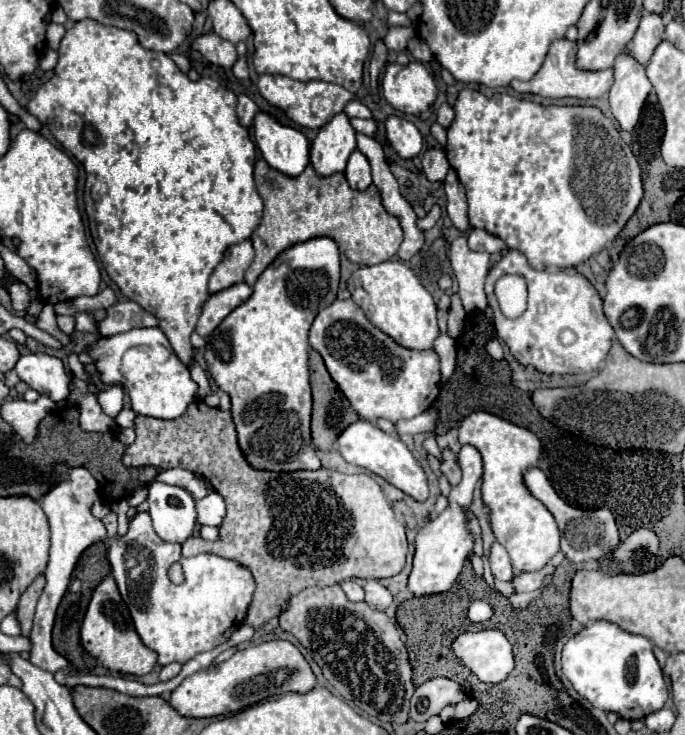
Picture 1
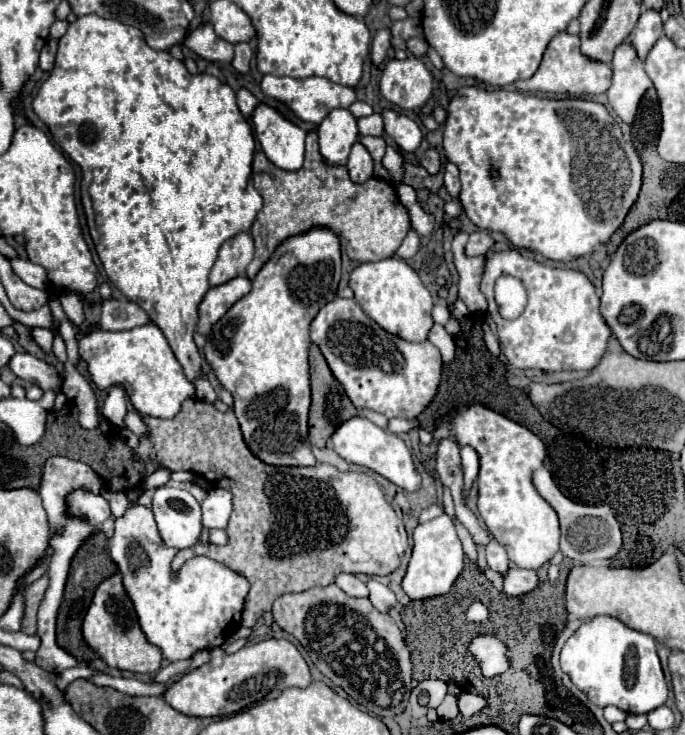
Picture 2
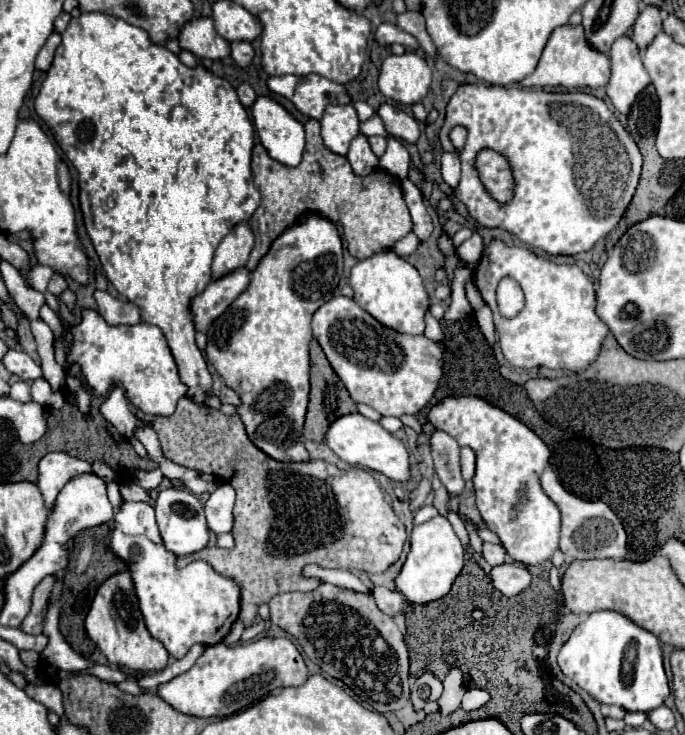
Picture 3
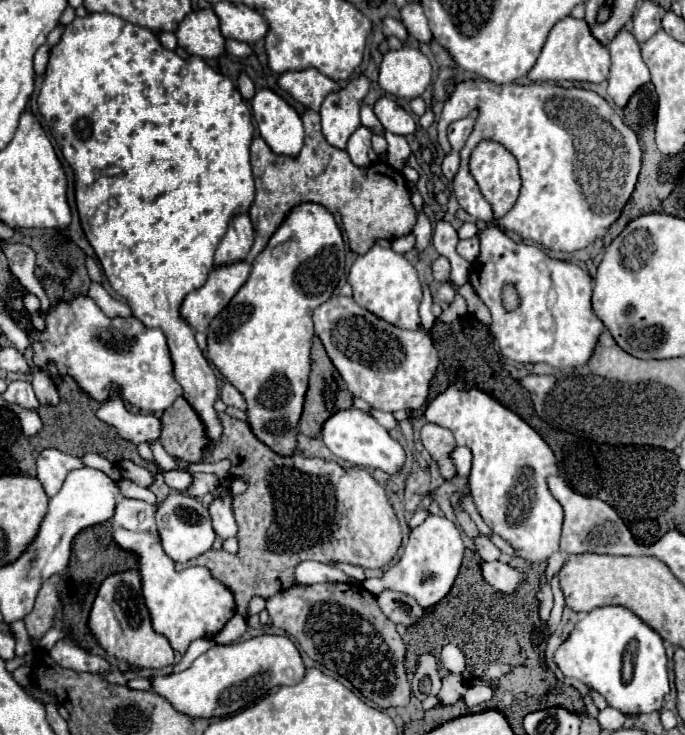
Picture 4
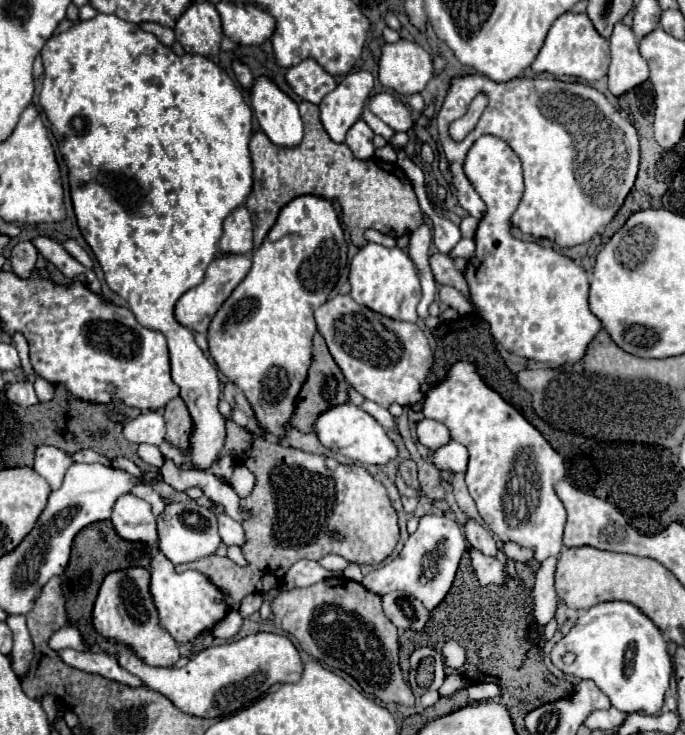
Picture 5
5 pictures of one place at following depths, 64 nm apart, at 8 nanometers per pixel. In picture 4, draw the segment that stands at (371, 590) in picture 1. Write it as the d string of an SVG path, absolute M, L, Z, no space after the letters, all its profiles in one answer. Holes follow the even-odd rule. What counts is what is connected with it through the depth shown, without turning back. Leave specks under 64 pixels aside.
M384 590L376 596L380 610L394 622L394 624L404 624L410 626L414 624L420 616L422 616L422 608L416 604L416 600L412 600L410 596L402 594L402 592L392 592L392 590Z

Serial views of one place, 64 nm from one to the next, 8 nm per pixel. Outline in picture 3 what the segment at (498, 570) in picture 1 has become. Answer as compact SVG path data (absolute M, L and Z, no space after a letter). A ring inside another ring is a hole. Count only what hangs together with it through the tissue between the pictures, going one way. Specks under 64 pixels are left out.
M484 544L484 560L490 564L490 566L500 566L504 564L504 558L506 558L506 552L500 544Z

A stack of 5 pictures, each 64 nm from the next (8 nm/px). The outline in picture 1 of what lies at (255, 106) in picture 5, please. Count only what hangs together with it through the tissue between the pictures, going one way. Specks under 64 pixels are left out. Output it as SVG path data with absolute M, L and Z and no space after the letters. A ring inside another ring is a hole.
M258 112L254 118L254 140L270 168L296 178L308 166L310 142L290 126L278 124L272 116Z

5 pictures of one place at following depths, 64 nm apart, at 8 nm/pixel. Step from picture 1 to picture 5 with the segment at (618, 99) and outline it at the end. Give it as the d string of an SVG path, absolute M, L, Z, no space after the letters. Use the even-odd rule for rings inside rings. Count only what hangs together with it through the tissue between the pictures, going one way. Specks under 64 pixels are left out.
M622 22L616 24L608 38L612 50L612 62L608 70L608 90L620 98L638 84L648 80L648 64L638 52L638 40L634 32Z

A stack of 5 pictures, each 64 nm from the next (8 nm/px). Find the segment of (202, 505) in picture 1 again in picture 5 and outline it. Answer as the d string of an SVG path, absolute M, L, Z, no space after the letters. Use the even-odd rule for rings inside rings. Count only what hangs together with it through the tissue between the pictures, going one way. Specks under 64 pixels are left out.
M226 512L216 514L216 518L218 518L218 532L220 532L220 538L224 540L224 544L242 546L244 544L244 530L242 530L240 522L232 520Z

